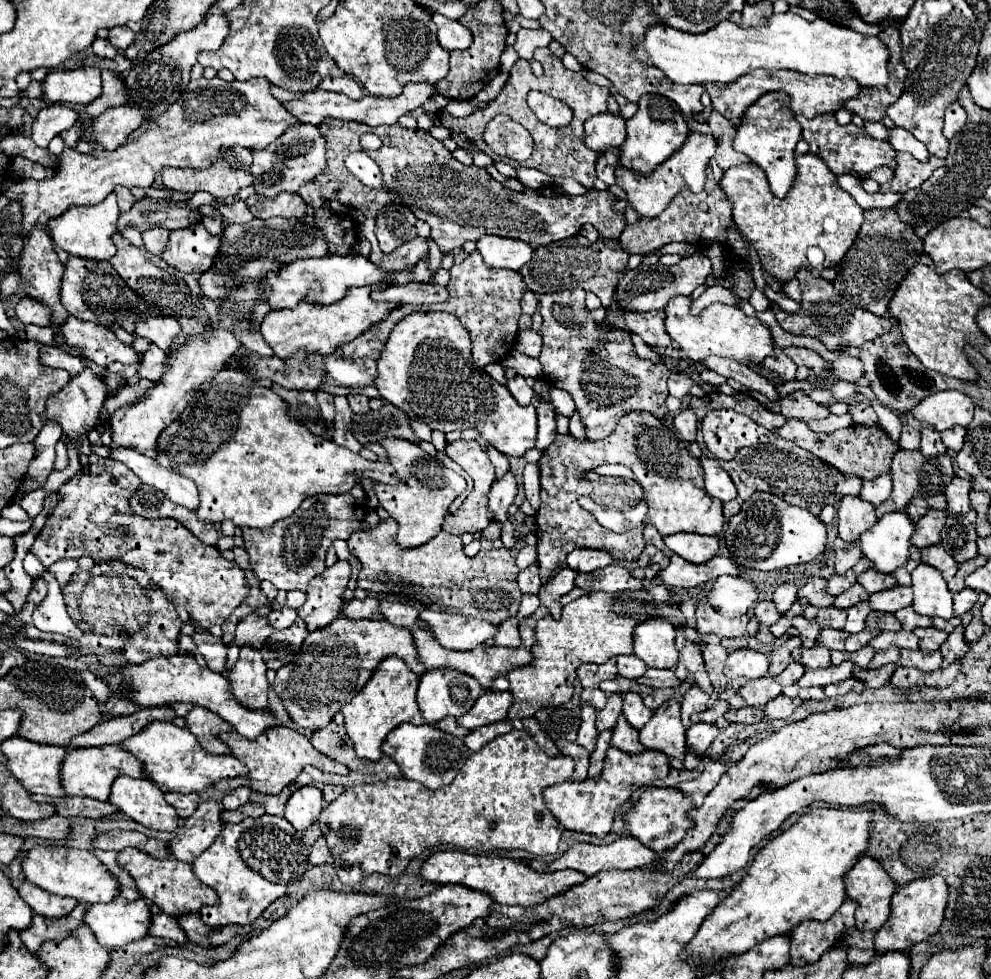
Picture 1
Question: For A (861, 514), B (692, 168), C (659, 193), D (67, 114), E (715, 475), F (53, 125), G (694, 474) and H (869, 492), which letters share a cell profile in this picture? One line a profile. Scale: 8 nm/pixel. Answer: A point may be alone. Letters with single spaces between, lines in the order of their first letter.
A
B C
D F
E
G
H

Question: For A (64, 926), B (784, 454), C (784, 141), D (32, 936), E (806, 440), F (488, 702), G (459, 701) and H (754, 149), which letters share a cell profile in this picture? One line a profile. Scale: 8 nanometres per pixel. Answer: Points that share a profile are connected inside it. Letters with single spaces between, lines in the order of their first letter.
A D
B
C H
E
F
G

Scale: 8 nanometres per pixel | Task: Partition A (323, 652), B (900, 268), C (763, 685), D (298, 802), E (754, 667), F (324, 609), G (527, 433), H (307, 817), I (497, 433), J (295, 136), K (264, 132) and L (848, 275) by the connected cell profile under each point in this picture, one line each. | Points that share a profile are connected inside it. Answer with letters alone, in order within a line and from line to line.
A
B L
C
D H
E
F
G I
J
K

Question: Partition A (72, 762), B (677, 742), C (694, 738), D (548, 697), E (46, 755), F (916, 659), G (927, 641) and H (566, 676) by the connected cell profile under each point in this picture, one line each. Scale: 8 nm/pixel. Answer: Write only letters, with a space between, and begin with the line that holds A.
A
B
C
D H
E
F
G

